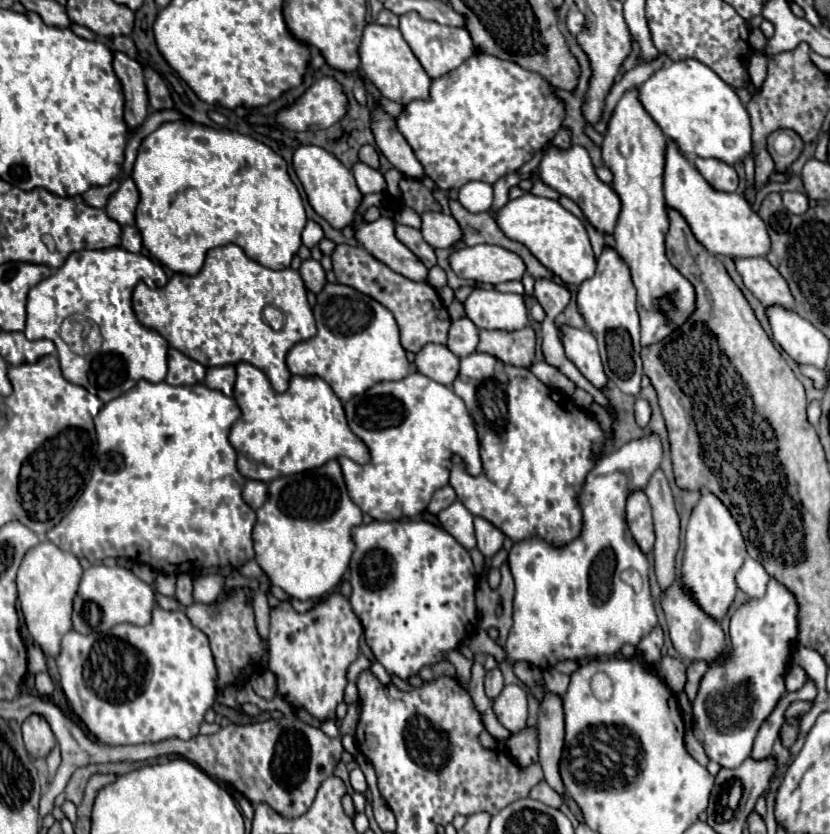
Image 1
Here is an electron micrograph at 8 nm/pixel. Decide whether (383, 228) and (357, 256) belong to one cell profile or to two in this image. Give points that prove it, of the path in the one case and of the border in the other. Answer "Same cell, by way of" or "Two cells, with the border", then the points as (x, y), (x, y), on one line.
Two cells, with the border (356, 242), (364, 246), (378, 261), (388, 265), (392, 271), (396, 271), (396, 273), (418, 283), (428, 282)

